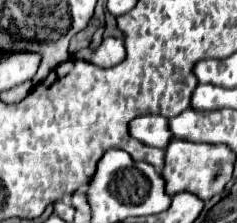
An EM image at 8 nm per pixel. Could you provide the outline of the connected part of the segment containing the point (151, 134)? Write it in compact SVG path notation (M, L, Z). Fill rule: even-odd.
M139 115L129 123L129 133L131 137L139 139L141 143L157 149L167 149L171 141L169 127L165 125L165 117L161 115Z

